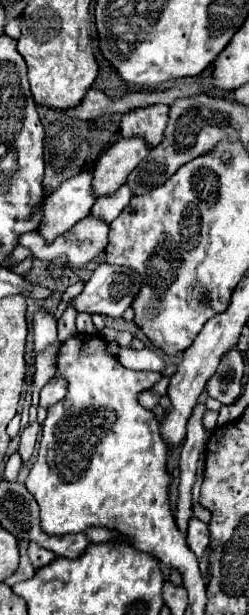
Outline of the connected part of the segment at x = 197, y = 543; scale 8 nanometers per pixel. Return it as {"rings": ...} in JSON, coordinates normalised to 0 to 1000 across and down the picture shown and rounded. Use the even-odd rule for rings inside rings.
{"rings":[[[791,842],[759,846],[759,862],[751,862],[751,888],[783,898],[791,907],[815,904],[815,898],[839,888],[839,862],[831,852],[815,852]]]}

